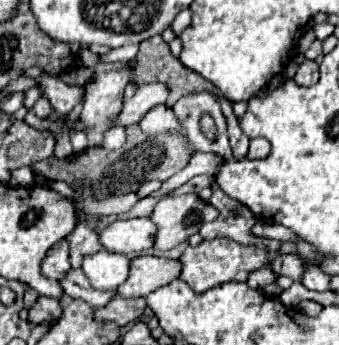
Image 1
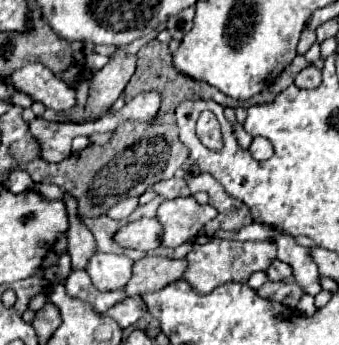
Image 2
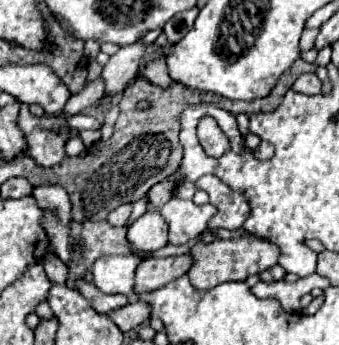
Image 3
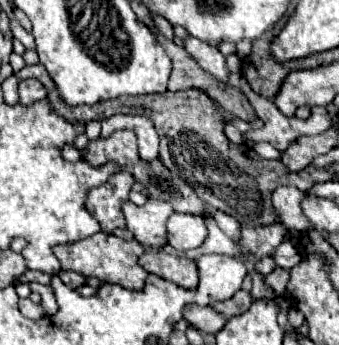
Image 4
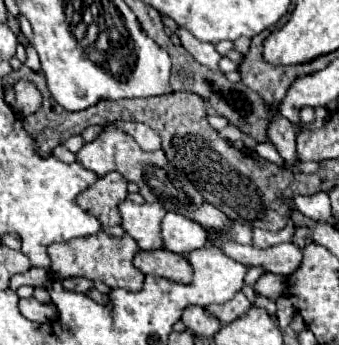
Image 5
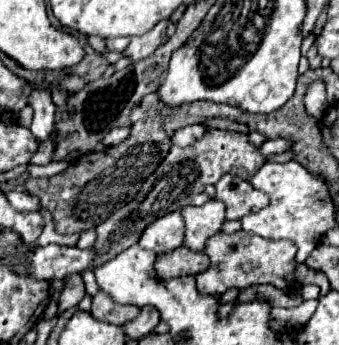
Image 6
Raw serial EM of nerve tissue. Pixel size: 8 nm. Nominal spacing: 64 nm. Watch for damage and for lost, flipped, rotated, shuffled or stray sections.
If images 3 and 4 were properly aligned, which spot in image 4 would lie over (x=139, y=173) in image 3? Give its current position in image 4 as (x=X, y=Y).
(x=199, y=173)

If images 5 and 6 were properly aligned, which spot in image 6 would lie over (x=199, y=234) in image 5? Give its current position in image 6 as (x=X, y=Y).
(x=139, y=234)

